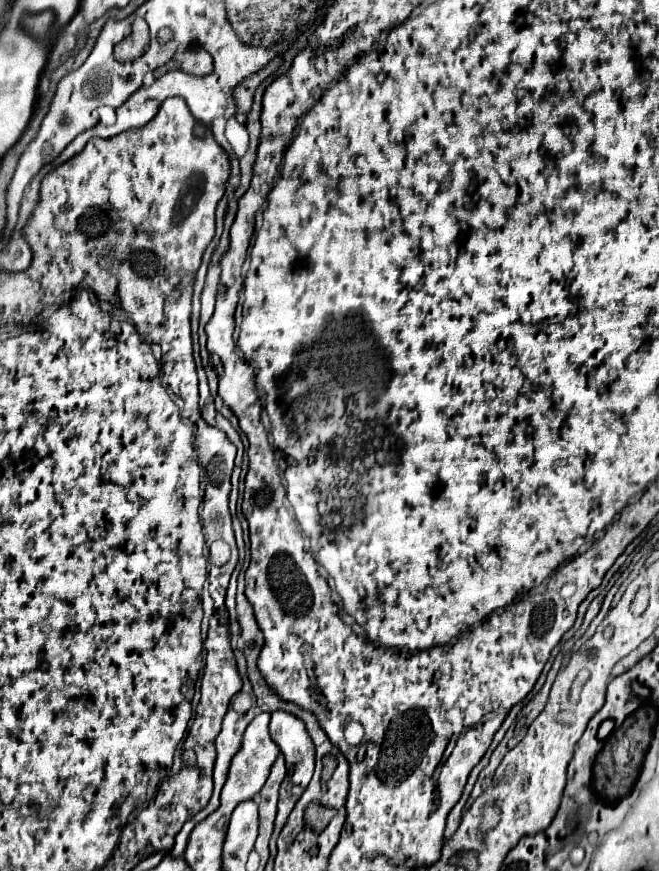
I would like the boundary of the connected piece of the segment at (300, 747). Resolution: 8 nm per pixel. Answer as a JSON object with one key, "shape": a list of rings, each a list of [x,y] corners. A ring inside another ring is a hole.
{"shape":[[[276,710],[272,712],[270,734],[286,758],[288,772],[300,770],[300,776],[310,780],[314,772],[314,742],[304,722],[290,712]]]}

